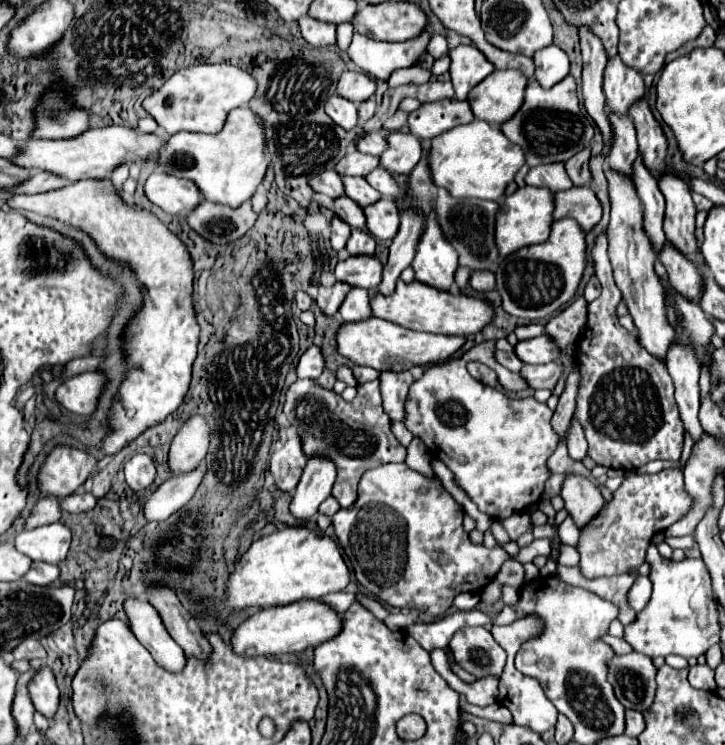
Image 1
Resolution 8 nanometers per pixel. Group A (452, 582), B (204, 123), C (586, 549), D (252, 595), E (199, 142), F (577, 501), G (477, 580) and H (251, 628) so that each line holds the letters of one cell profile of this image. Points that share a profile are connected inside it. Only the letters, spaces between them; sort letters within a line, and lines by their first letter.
A G
B
C
D
E
F
H

